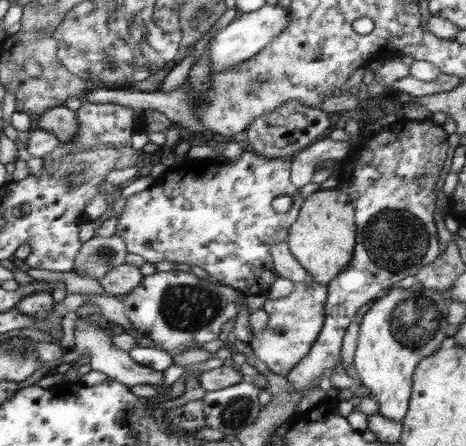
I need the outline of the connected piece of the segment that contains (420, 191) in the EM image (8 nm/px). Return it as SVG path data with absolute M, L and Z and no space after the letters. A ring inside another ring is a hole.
M402 118L384 125L380 132L374 135L365 135L364 143L356 143L351 146L348 154L342 162L338 162L338 184L334 190L340 190L348 194L351 204L355 208L355 218L358 239L355 244L354 256L346 271L340 272L327 288L327 299L324 305L324 322L312 343L310 352L303 356L294 368L285 376L291 388L305 390L316 378L323 376L324 370L334 369L334 365L342 355L343 336L347 334L347 328L355 318L356 312L380 296L388 286L400 282L408 276L415 276L420 268L430 264L440 256L440 244L438 244L437 228L434 223L434 210L436 210L436 194L434 184L438 181L438 174L442 170L442 164L448 156L448 140L446 131L439 123L426 119L426 122L404 122Z

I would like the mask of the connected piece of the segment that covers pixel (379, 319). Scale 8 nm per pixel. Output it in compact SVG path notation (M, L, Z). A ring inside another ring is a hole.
M394 288L375 300L364 314L359 322L359 335L353 362L362 384L372 392L368 396L375 398L379 404L378 415L388 420L400 421L400 424L407 418L411 394L414 390L416 367L422 359L427 359L428 356L434 354L448 337L446 328L450 323L447 319L449 307L448 300L438 291Z

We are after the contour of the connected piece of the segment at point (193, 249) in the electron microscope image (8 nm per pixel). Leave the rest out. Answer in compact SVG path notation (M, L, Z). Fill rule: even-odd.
M248 147L236 162L222 158L193 160L186 157L180 164L168 168L166 174L147 190L126 198L126 206L118 218L115 235L124 239L128 253L138 254L146 262L184 262L204 269L218 283L236 288L246 296L267 294L272 283L279 277L275 273L271 245L287 240L290 228L299 219L306 201L300 196L300 190L290 182L291 162L290 159L263 157ZM278 196L293 199L291 209L284 214L275 212L272 208L272 201Z

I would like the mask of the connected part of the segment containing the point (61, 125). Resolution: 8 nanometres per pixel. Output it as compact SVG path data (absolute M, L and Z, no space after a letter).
M65 104L47 110L33 123L33 127L50 132L62 143L70 141L72 135L76 135L76 131L79 130L77 126L79 126L79 122L75 112L68 109Z

